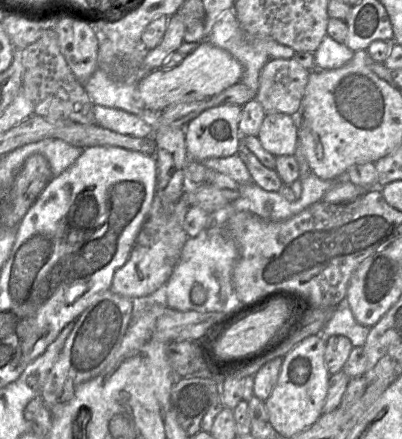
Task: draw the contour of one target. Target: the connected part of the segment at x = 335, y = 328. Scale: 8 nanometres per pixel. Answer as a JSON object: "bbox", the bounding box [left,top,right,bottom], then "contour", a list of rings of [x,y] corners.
{"bbox":[321,297,370,347],"contour":[[[345,297],[345,300],[335,307],[334,314],[321,331],[327,337],[333,335],[345,336],[351,341],[353,347],[363,347],[370,328],[363,326],[356,321],[352,311],[346,304]]]}

